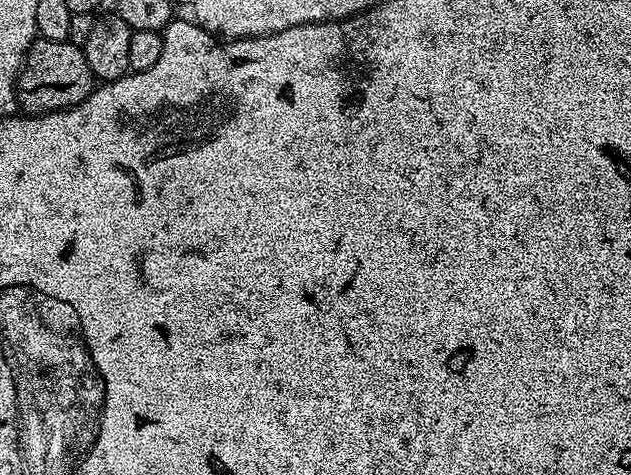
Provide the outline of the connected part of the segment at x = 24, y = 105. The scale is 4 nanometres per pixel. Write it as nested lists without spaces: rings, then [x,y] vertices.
[[[38,37],[30,45],[25,60],[21,62],[21,72],[17,74],[17,106],[25,115],[46,115],[52,111],[62,111],[65,107],[83,102],[94,86],[91,65],[87,65],[87,57],[82,48],[68,41],[47,41]]]

